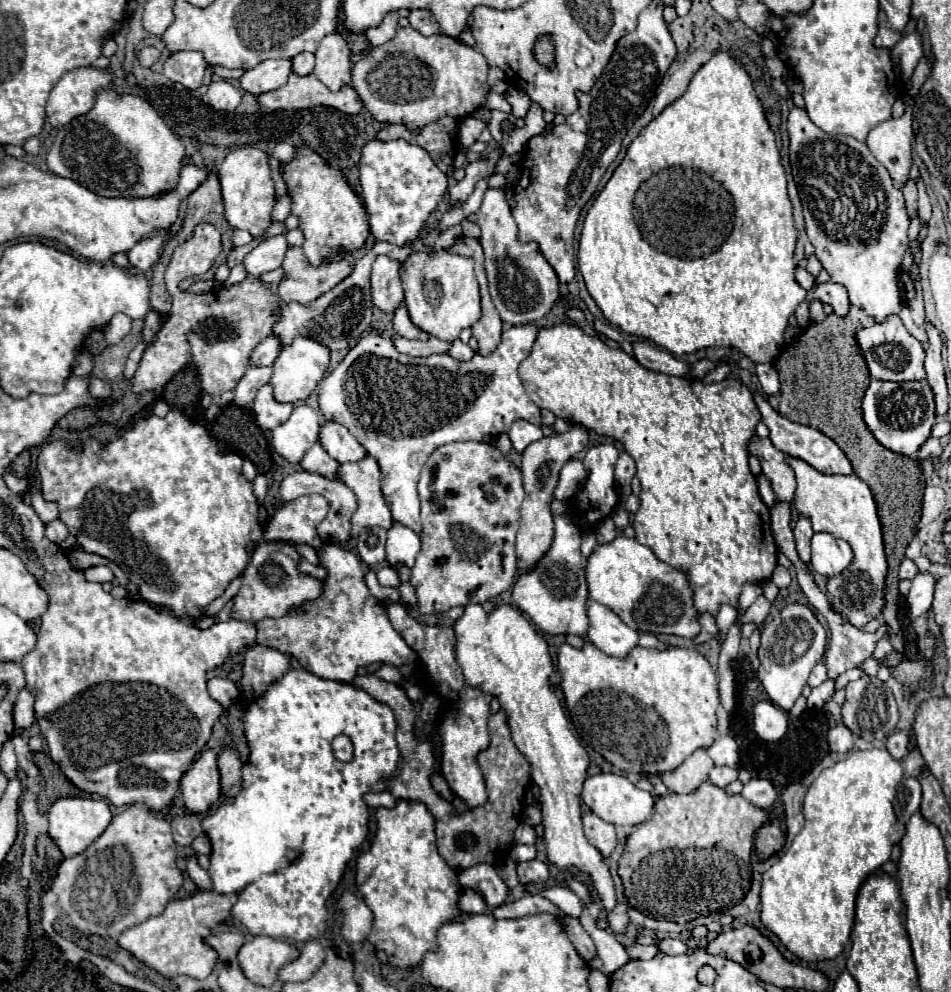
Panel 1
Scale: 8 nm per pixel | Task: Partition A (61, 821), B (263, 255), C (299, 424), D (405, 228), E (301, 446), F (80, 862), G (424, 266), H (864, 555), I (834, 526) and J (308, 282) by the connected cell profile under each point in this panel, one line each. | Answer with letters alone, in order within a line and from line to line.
A
B
C E
D
F
G
H I
J

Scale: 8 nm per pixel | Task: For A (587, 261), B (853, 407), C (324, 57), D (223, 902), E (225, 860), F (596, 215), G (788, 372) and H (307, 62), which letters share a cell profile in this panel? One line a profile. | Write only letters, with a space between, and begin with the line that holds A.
A F
B G
C
D
E
H

